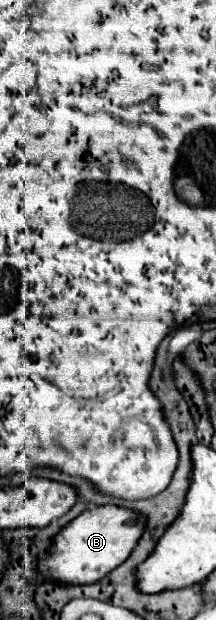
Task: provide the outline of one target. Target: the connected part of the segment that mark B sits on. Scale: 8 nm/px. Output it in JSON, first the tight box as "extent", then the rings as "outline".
{"extent":[38,504,146,584],"outline":[[[104,504],[84,510],[56,536],[56,546],[48,558],[40,556],[38,572],[44,578],[52,578],[64,584],[90,584],[104,578],[116,566],[120,566],[146,530],[146,518],[126,506]]]}

